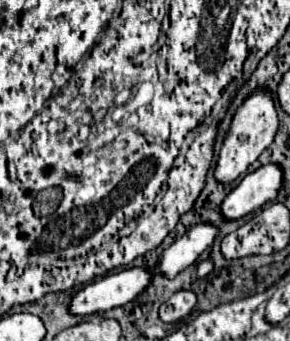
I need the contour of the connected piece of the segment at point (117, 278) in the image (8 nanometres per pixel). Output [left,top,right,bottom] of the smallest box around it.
[69,268,151,316]

